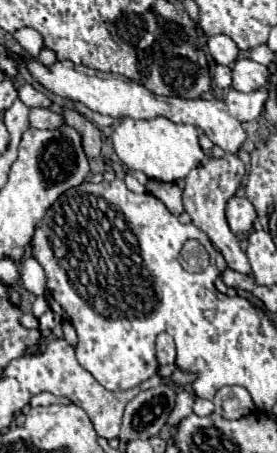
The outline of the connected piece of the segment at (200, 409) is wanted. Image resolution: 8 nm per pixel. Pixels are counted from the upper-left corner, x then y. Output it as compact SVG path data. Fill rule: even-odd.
M196 399L196 403L194 403L194 413L198 415L198 417L206 417L206 415L210 415L214 411L214 403L212 401L208 401L208 399Z

